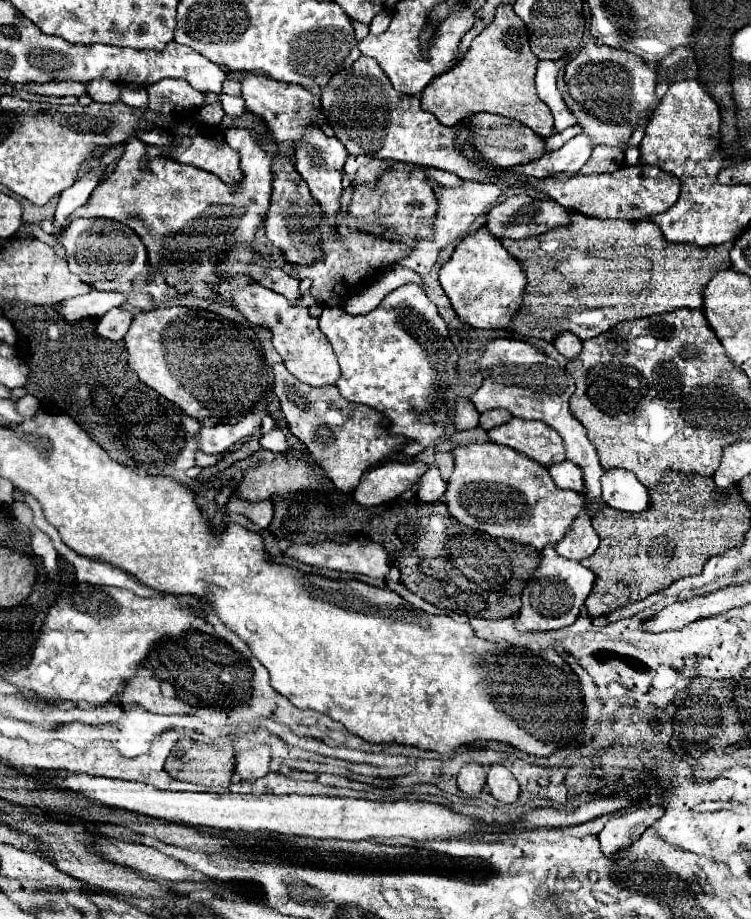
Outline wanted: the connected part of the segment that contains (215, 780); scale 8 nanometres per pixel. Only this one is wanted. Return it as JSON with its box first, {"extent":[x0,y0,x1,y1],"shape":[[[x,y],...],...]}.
{"extent":[164,738,236,790],"shape":[[[180,738],[174,744],[164,768],[176,780],[226,790],[230,786],[230,778],[234,774],[234,762],[236,762],[236,758],[234,758],[232,746],[204,746],[204,742],[196,742],[192,738]]]}

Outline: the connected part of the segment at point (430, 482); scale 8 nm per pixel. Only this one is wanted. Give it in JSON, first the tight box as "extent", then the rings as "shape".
{"extent":[418,468,446,502],"shape":[[[430,468],[422,478],[420,478],[420,488],[418,488],[418,498],[422,502],[436,502],[444,496],[446,492],[446,482],[440,478],[438,468]]]}

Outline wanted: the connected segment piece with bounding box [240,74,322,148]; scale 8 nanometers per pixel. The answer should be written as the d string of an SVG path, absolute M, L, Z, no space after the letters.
M248 74L246 78L240 80L240 84L242 84L242 98L246 102L246 108L256 116L260 116L266 122L266 126L270 126L274 138L288 144L288 148L292 148L292 144L298 138L302 138L306 126L322 124L320 96L310 94L306 88L298 84L278 82L270 76L256 76L256 74Z

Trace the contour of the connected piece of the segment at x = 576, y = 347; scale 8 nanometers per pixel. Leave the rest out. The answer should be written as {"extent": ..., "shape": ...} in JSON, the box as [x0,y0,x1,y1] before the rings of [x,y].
{"extent":[554,332,582,360],"shape":[[[562,332],[558,334],[558,338],[554,340],[554,346],[556,350],[562,354],[562,356],[568,356],[568,360],[576,358],[582,350],[582,340],[570,332]]]}

